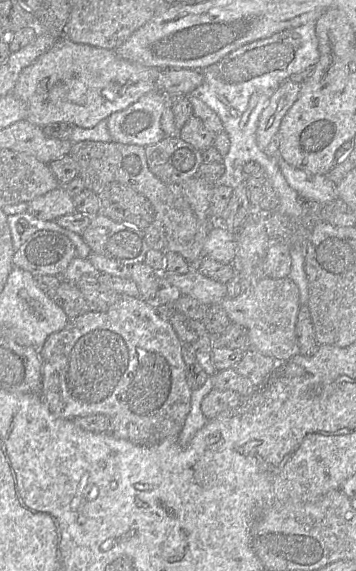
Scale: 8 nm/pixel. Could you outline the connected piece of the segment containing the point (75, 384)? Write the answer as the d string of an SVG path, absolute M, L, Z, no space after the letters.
M120 294L117 301L107 311L104 311L104 312L89 311L87 313L84 313L76 317L75 319L70 320L63 330L52 333L46 338L46 341L43 347L39 351L39 356L40 356L40 360L42 363L42 383L41 383L40 394L42 396L43 401L46 403L46 405L48 406L49 410L53 413L53 415L61 419L74 419L76 417L84 417L84 416L95 415L95 414L102 414L102 415L107 416L111 422L111 430L109 432L101 432L101 433L110 433L111 435L119 439L125 439L134 444L141 445L141 446L152 446L152 445L156 445L167 439L175 439L175 438L178 438L179 434L181 433L184 427L184 423L190 411L190 406L191 406L192 390L186 378L186 367L185 367L183 357L182 357L182 349L183 349L183 344L178 338L171 323L167 320L162 319L158 315L156 311L156 305L154 303L145 301L140 297L133 297L130 295Z

